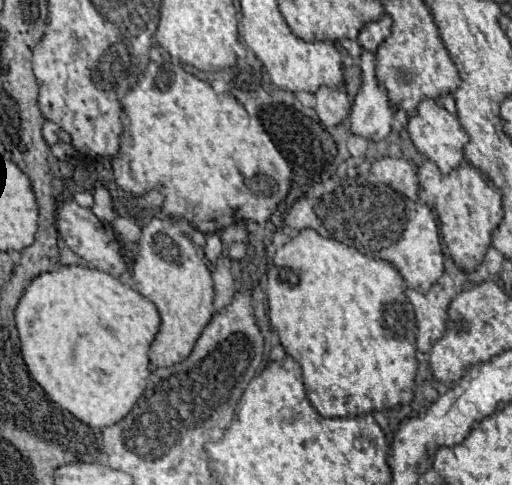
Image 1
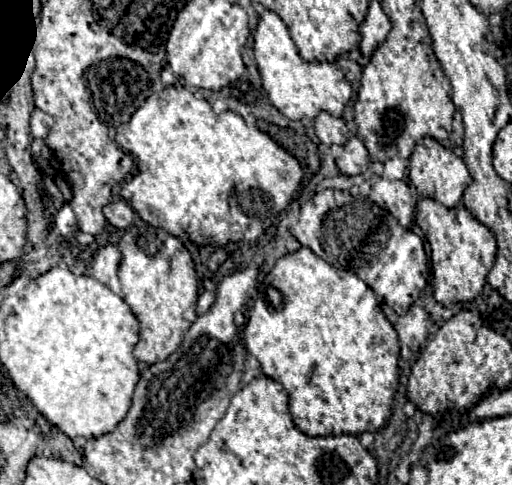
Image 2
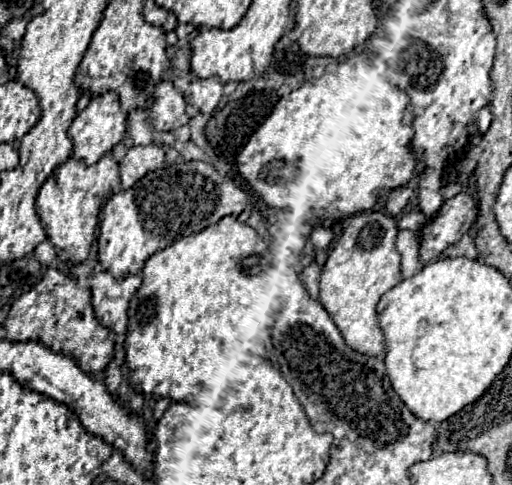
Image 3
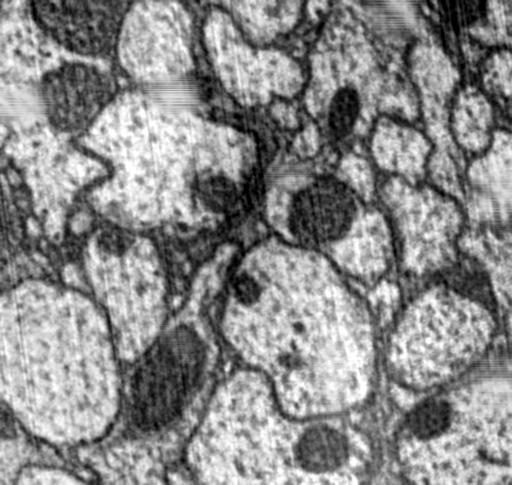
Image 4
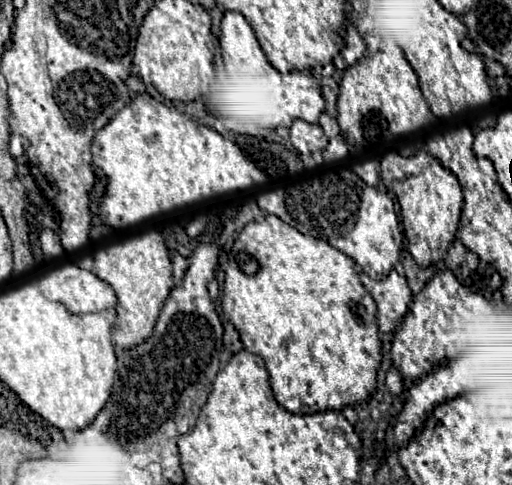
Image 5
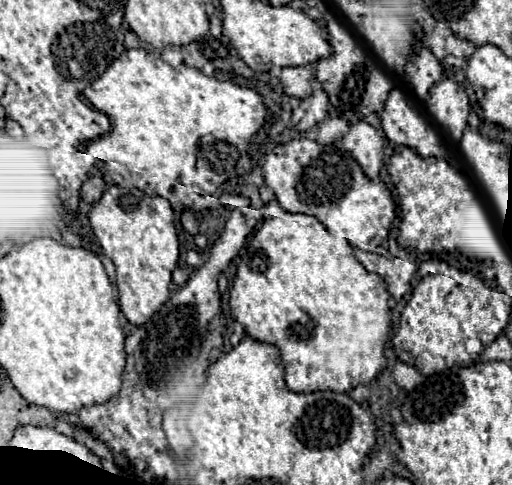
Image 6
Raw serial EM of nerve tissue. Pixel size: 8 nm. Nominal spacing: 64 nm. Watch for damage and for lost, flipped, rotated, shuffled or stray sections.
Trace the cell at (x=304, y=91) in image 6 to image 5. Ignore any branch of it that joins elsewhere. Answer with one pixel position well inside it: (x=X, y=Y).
(x=308, y=139)

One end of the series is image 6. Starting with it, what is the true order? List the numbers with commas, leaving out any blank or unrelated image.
6, 4, 2, 5, 3, 1

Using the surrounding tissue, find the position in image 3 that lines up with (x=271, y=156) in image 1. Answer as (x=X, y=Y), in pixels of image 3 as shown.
(x=266, y=140)

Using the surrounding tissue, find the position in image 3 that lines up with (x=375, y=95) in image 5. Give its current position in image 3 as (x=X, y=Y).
(x=136, y=55)

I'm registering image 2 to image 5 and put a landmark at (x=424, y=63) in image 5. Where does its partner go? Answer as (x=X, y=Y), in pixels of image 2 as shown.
(x=451, y=58)

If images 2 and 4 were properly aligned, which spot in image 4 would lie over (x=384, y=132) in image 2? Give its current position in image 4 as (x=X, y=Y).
(x=339, y=108)

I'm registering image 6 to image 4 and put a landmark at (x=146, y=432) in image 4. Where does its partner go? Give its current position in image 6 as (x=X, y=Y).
(x=148, y=397)

